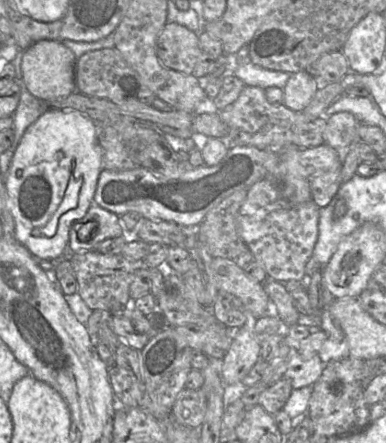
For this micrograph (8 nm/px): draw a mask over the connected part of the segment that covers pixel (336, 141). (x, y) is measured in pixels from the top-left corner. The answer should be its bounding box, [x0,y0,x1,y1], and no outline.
[324,112,357,151]

